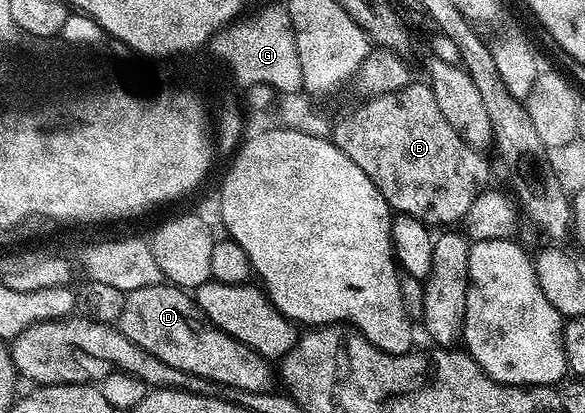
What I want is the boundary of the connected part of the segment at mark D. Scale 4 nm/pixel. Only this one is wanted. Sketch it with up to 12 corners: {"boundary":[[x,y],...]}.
{"boundary":[[187,289],[127,291],[118,329],[217,387],[270,392],[273,363]]}

